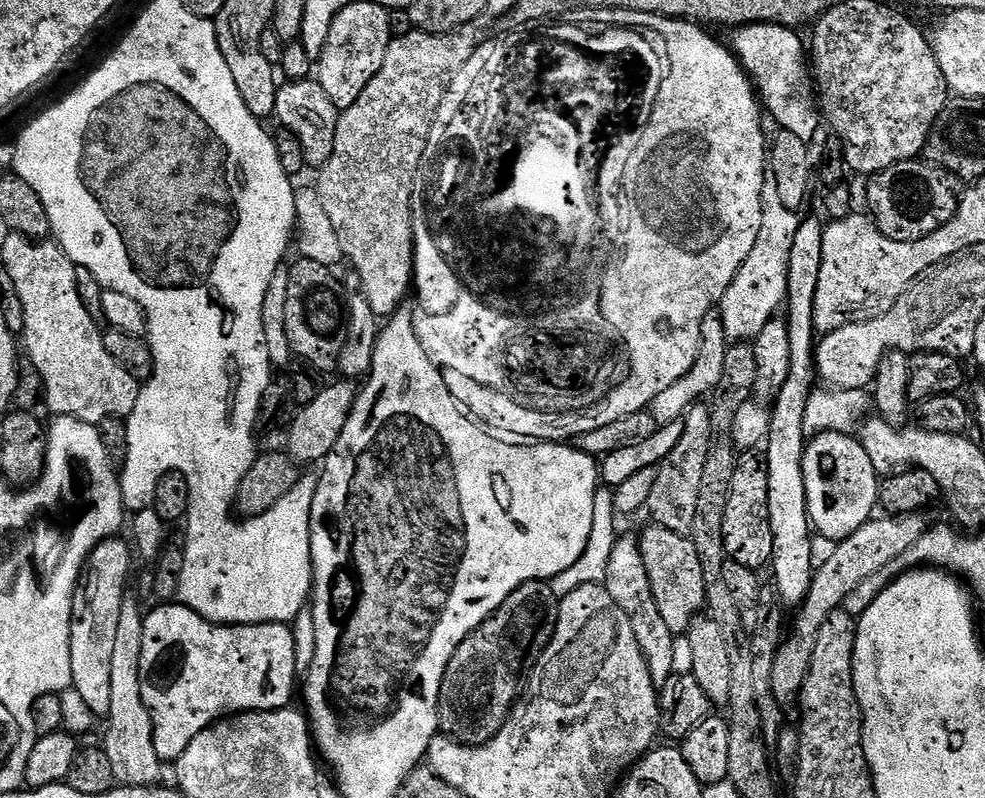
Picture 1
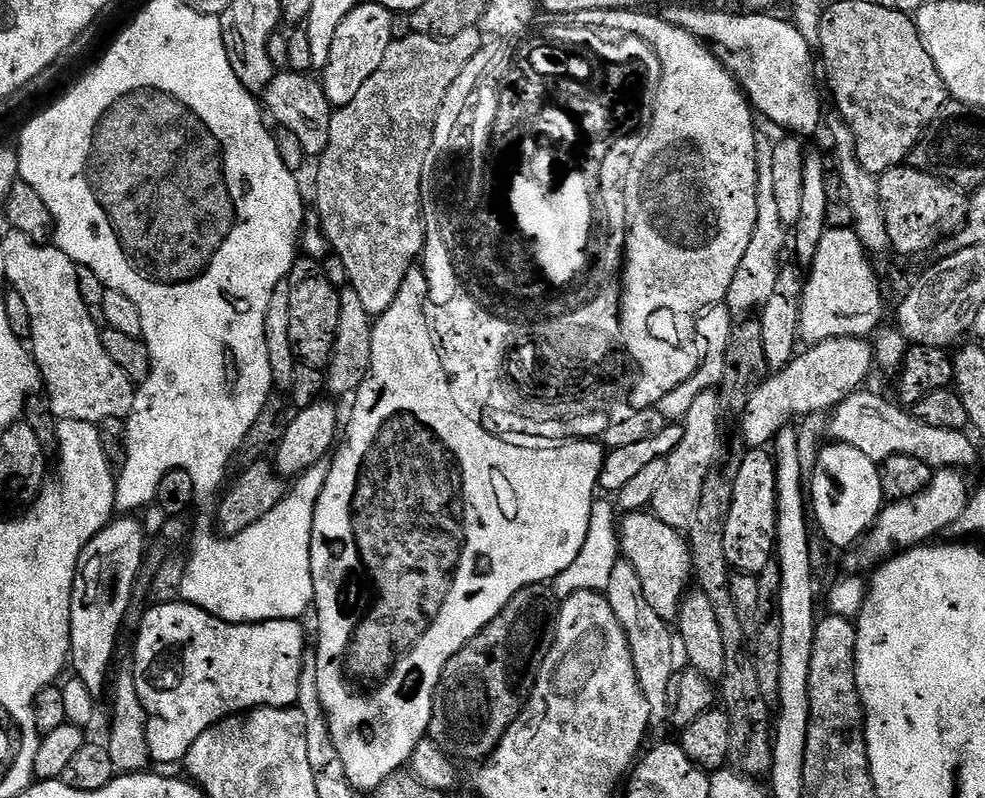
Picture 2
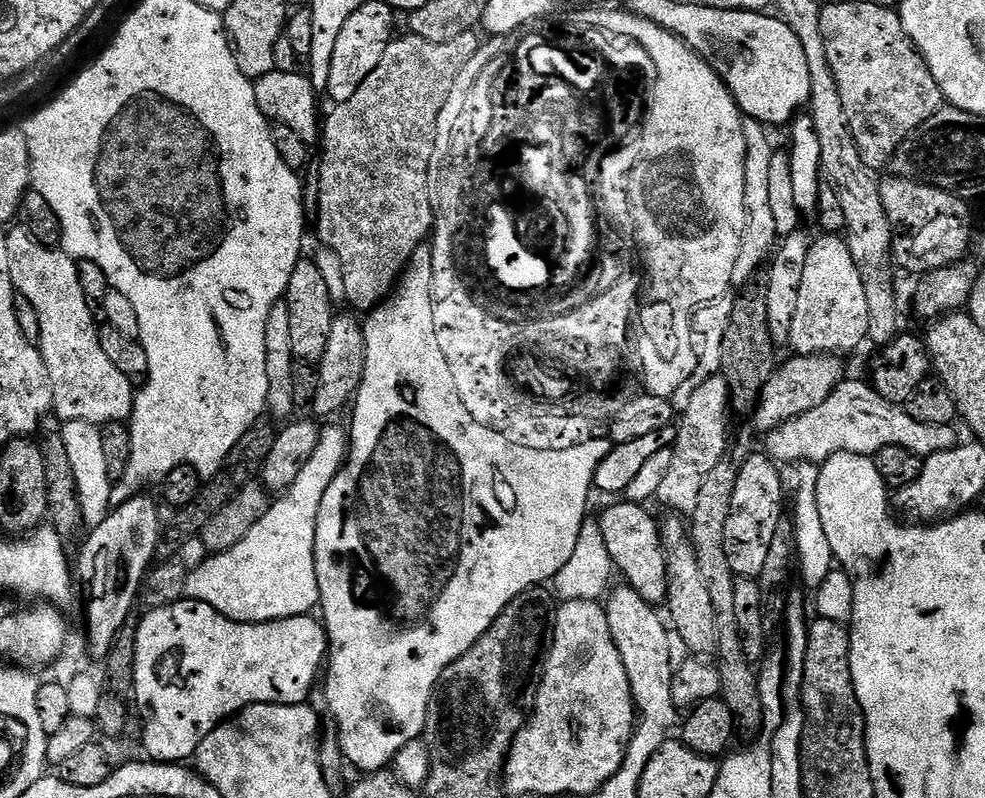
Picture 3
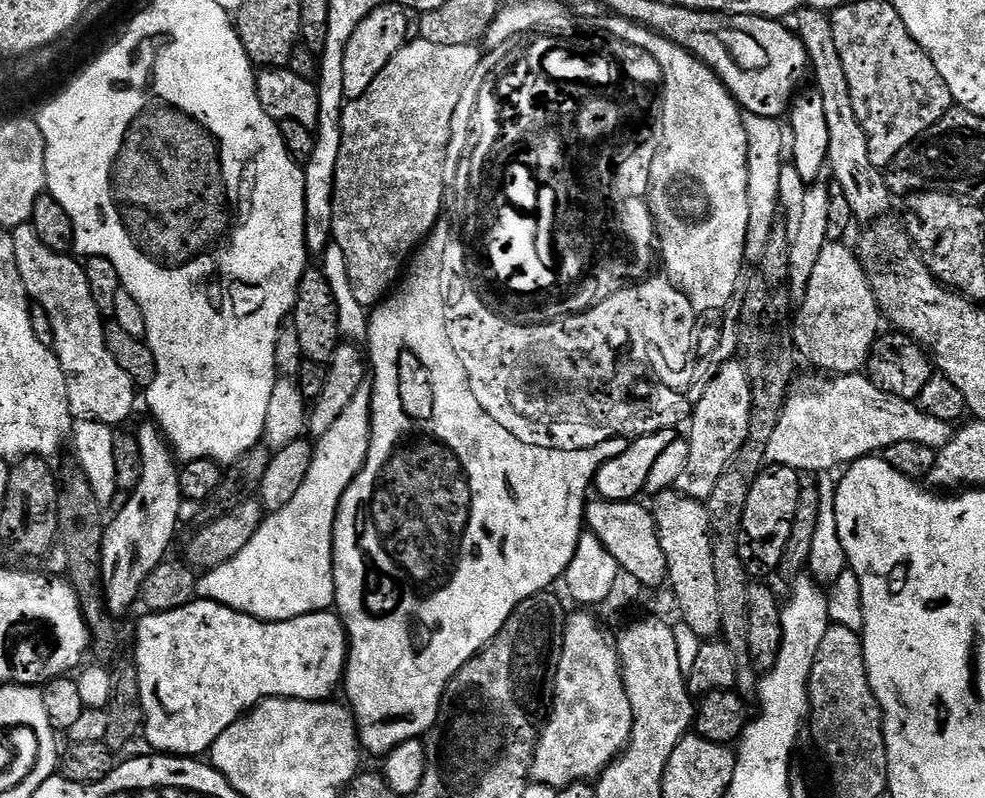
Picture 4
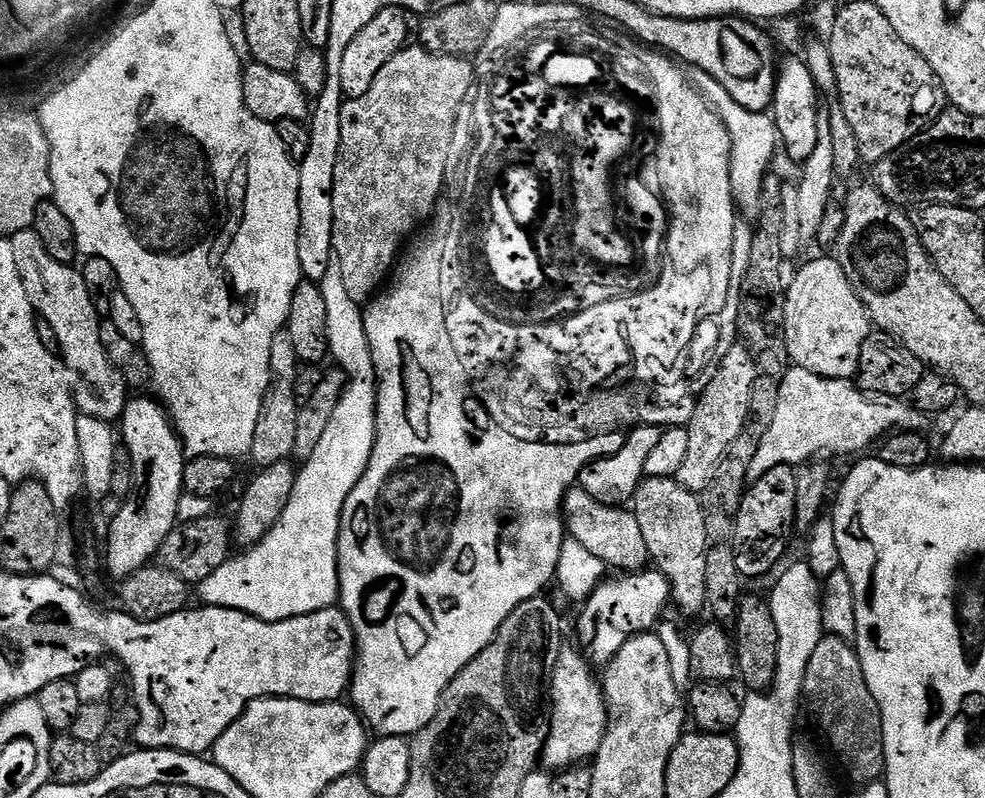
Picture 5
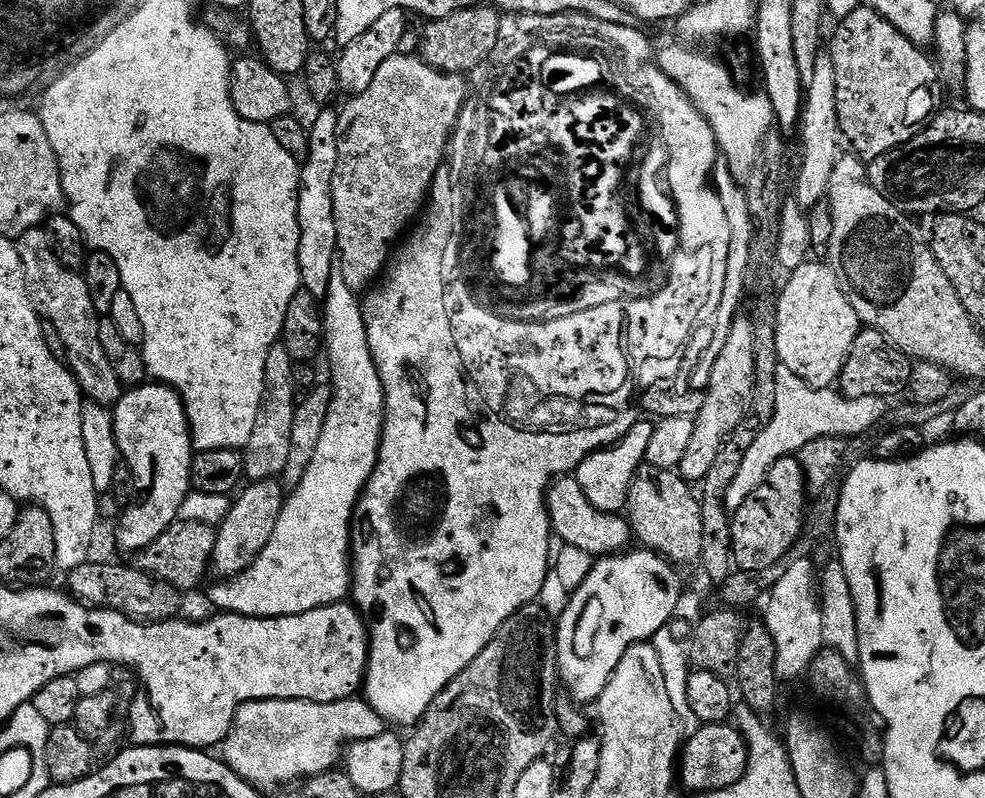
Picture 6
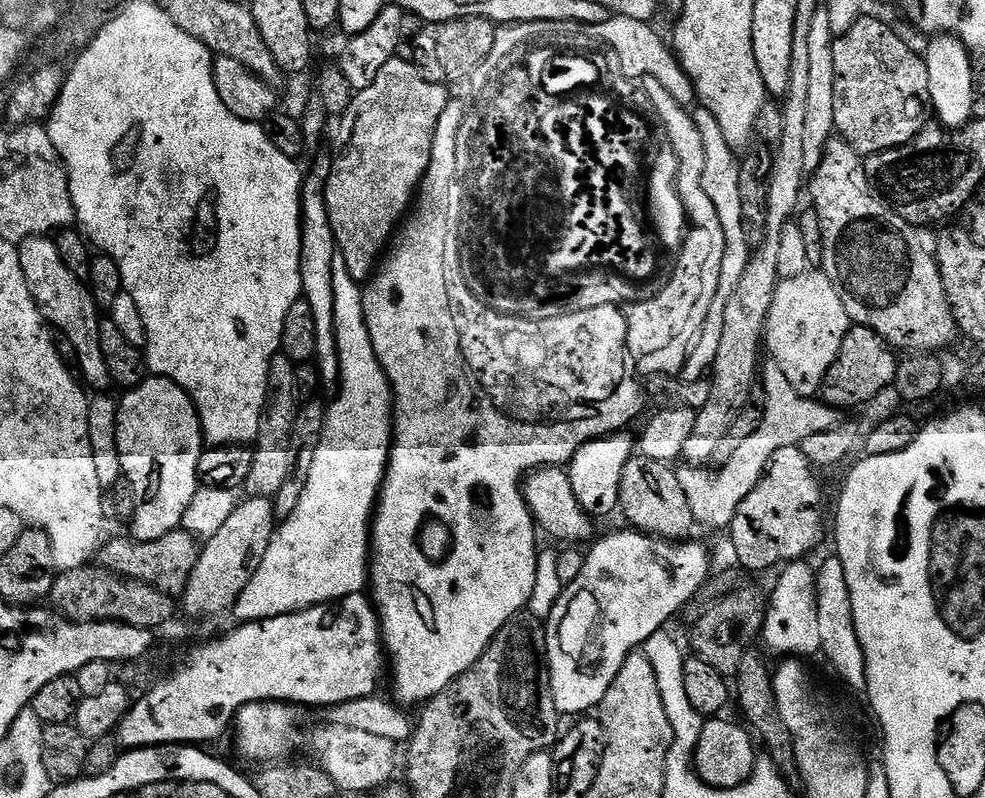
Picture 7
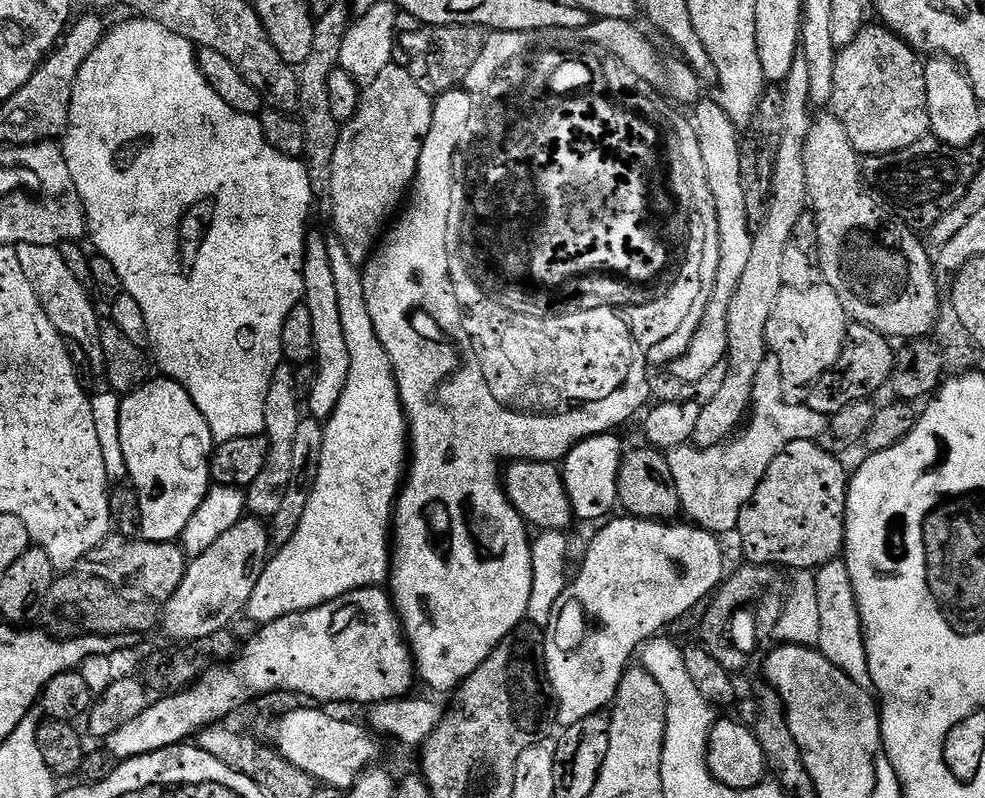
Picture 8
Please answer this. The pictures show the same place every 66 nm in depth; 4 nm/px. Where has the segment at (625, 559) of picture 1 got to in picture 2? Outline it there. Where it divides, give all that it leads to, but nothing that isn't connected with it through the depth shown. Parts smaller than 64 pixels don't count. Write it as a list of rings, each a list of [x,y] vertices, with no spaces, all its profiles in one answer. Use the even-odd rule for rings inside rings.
[[[623,558],[617,561],[614,570],[611,571],[606,595],[614,614],[618,614],[618,622],[622,622],[622,630],[626,634],[630,654],[634,658],[634,670],[638,674],[638,682],[646,694],[648,705],[652,707],[653,713],[667,713],[670,682],[678,672],[676,652],[672,649],[674,632],[669,621],[658,618],[658,614],[650,610],[650,602],[646,602],[646,594],[638,578],[638,570],[634,570],[634,566]]]

